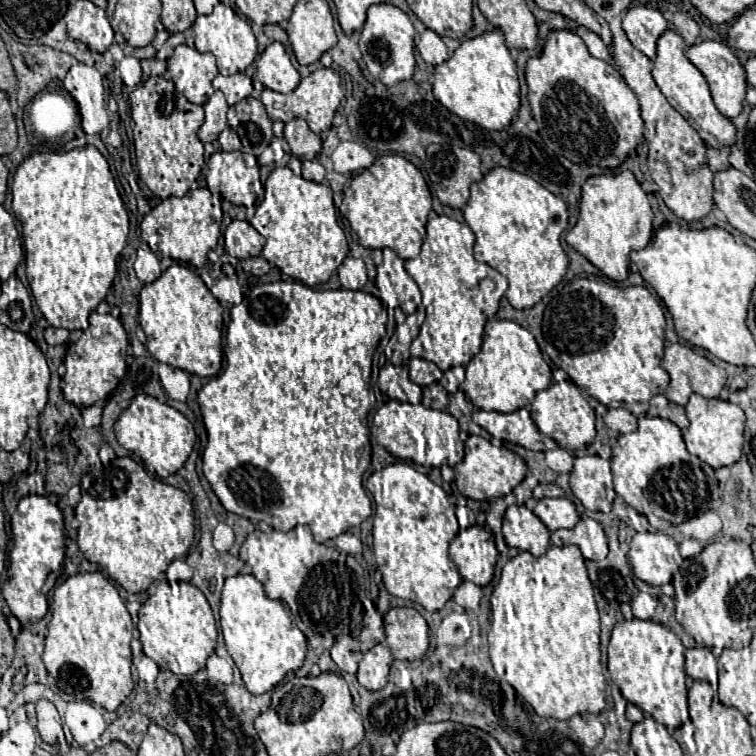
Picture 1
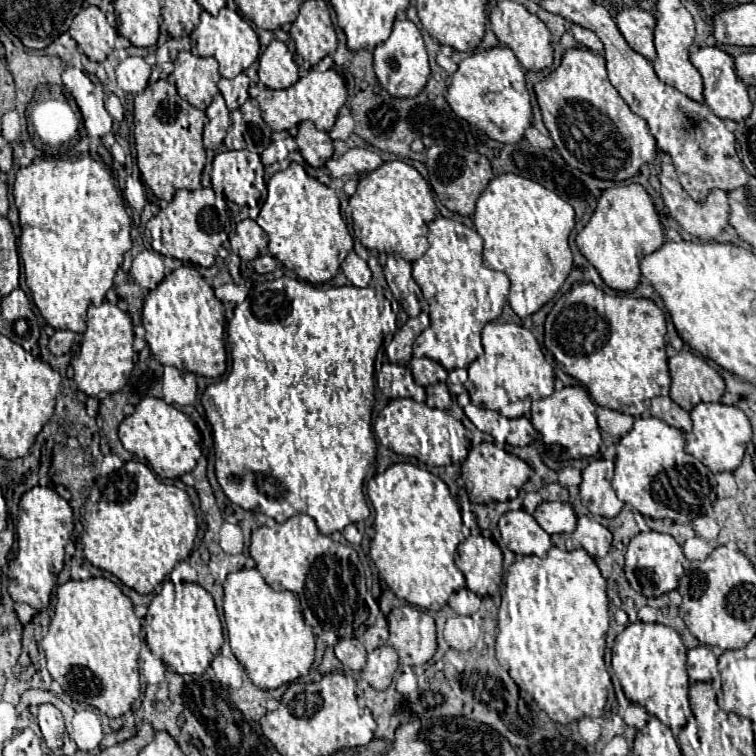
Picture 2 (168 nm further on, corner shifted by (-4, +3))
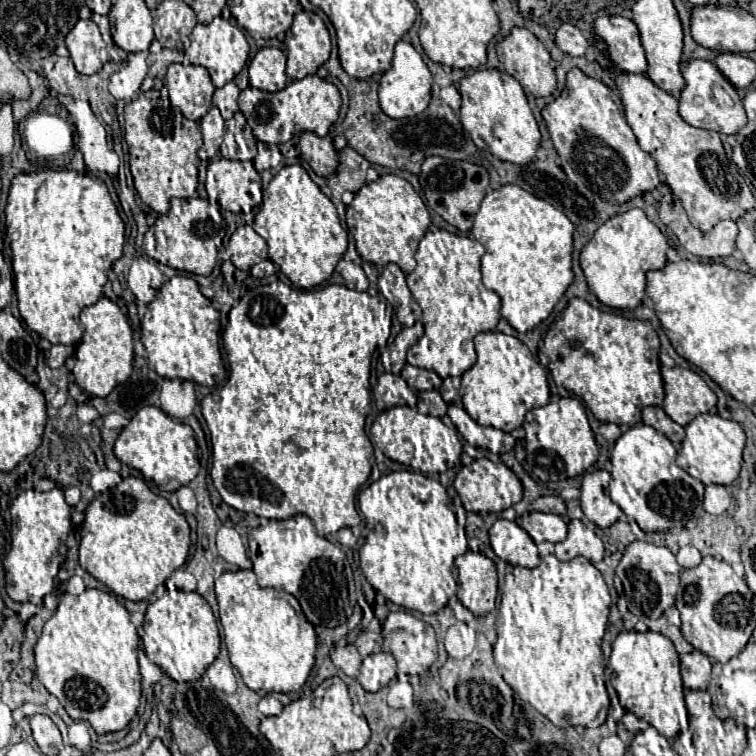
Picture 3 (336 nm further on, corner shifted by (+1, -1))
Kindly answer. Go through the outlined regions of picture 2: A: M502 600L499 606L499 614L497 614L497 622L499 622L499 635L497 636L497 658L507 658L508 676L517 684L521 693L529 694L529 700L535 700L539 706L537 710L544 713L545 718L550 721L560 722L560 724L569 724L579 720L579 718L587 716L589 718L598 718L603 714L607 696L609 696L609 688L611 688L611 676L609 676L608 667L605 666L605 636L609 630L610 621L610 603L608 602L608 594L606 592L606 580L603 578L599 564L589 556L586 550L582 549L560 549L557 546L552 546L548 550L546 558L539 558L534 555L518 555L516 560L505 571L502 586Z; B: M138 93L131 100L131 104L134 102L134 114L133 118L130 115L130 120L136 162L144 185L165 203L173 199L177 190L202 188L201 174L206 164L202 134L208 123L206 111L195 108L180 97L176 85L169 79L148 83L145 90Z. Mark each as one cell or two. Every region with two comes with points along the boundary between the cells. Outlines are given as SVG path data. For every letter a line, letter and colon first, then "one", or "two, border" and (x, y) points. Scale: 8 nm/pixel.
A: one
B: one

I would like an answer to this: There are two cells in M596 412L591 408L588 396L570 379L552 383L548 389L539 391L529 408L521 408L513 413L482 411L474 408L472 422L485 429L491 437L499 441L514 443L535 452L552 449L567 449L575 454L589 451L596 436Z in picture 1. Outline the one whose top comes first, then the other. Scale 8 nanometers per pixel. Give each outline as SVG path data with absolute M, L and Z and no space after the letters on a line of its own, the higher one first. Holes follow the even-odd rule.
M570 379L561 383L552 383L548 389L539 391L528 408L531 420L539 433L550 437L561 447L575 454L589 451L593 447L596 436L596 412L591 408L588 396Z
M474 408L472 422L499 441L514 443L530 451L547 452L559 447L553 439L539 433L539 429L531 420L528 408L521 408L513 413L482 411Z

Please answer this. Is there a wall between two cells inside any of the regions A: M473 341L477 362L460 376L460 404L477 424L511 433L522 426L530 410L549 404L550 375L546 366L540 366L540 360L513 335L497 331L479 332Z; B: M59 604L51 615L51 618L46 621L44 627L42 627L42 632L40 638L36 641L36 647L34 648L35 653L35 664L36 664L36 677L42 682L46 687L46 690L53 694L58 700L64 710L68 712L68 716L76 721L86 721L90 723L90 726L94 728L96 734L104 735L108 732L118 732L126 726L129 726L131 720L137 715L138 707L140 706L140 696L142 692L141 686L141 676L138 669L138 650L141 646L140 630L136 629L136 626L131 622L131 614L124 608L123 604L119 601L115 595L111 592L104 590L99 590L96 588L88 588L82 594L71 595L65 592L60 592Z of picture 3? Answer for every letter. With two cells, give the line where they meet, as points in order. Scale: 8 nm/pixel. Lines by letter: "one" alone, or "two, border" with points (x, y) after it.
A: one
B: one

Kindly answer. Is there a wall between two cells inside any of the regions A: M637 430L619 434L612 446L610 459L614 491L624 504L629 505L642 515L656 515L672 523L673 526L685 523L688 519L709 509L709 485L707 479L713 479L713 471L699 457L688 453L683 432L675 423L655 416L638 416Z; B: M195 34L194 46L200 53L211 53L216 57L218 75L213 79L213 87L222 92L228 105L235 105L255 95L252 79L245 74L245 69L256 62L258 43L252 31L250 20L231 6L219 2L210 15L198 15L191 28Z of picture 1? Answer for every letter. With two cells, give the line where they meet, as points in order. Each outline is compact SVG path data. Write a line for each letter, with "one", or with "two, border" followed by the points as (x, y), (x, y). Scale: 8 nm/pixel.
A: one
B: two, border (244, 72), (239, 71), (227, 75), (218, 74)

